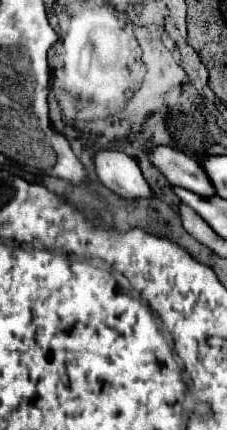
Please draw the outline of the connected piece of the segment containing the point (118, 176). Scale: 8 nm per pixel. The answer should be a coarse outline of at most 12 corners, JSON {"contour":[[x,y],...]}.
{"contour":[[96,151],[100,183],[122,197],[152,195],[138,163]]}

